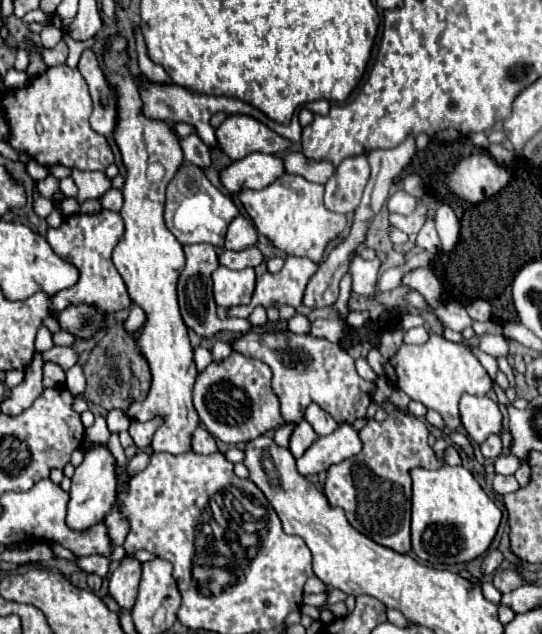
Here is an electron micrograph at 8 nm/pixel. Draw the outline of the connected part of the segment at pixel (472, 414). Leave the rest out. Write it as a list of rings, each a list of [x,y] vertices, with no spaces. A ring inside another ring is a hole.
[[[463,395],[459,401],[461,423],[473,443],[483,443],[491,433],[501,433],[503,419],[499,407],[489,397]]]

